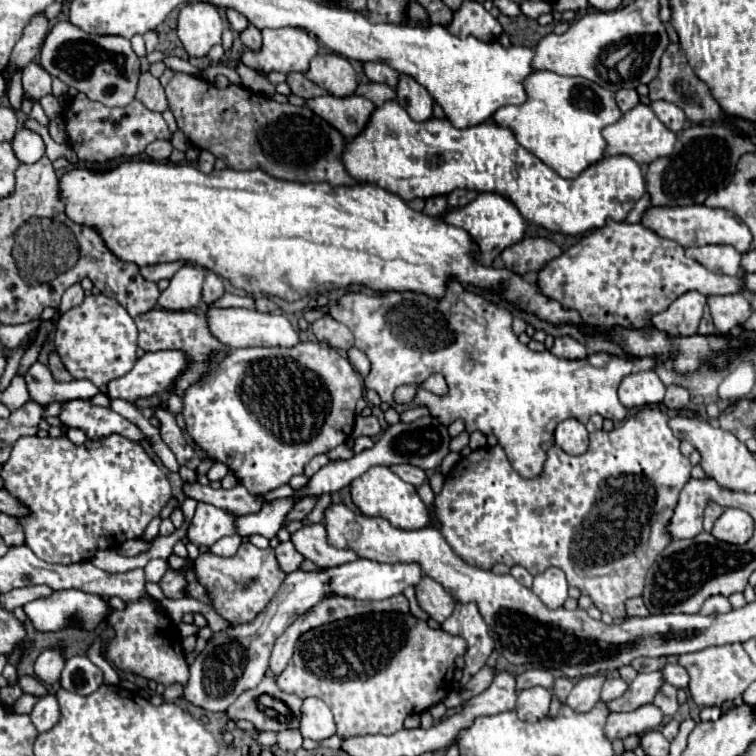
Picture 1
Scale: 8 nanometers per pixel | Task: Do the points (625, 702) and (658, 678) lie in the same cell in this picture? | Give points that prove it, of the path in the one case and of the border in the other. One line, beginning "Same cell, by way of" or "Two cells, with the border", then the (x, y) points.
Same cell, by way of (633, 697)

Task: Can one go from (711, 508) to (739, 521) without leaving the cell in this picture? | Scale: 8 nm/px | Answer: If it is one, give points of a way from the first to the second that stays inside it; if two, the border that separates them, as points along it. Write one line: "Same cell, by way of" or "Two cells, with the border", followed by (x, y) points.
Two cells, with the border (710, 532), (716, 519), (722, 515), (725, 508)

